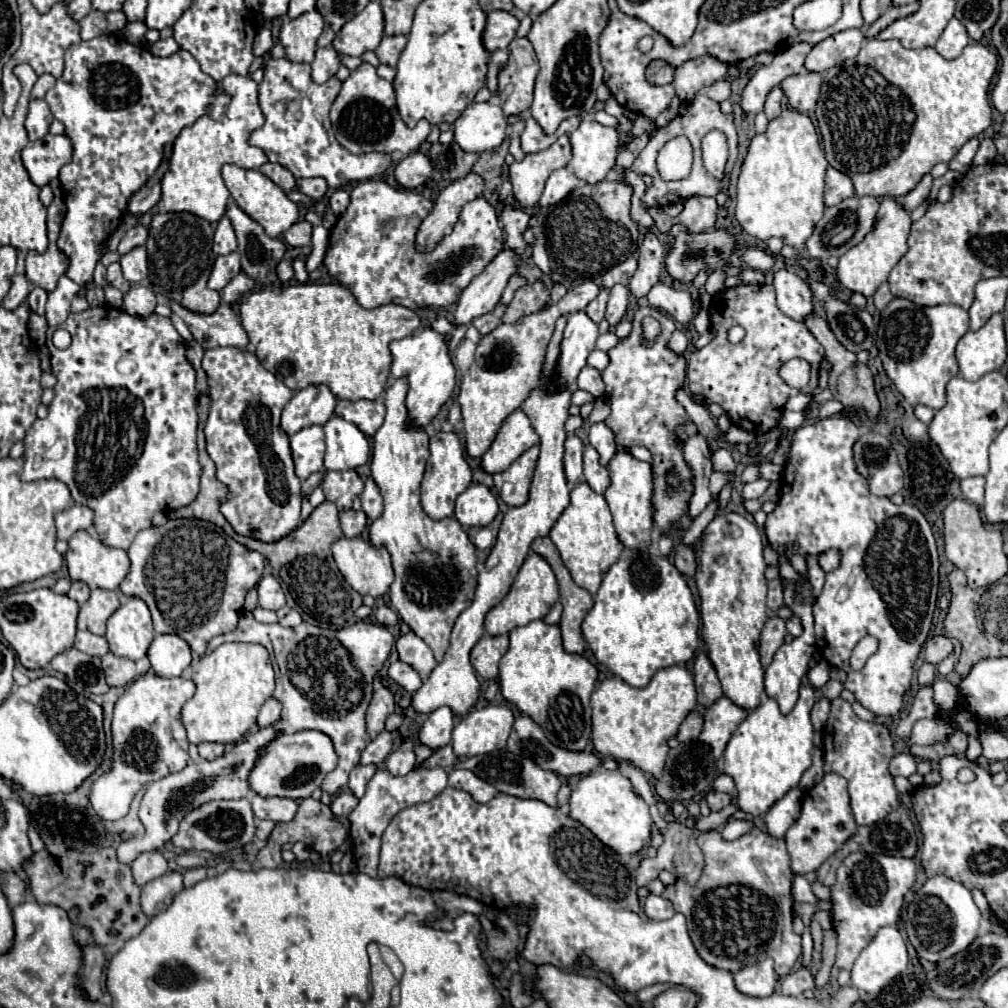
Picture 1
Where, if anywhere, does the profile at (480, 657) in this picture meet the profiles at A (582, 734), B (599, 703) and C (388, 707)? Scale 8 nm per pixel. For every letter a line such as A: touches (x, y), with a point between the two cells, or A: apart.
A: touches (502, 656)
B: apart
C: apart

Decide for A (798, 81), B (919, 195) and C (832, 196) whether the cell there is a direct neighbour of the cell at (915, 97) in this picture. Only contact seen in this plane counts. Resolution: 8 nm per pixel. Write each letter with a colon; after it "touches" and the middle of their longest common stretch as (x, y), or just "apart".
A: touches (820, 91)
B: touches (914, 186)
C: touches (845, 174)

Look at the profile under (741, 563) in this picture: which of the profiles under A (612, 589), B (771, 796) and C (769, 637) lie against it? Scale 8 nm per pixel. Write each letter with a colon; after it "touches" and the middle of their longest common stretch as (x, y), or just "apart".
A: touches (699, 616)
B: touches (757, 705)
C: touches (758, 641)

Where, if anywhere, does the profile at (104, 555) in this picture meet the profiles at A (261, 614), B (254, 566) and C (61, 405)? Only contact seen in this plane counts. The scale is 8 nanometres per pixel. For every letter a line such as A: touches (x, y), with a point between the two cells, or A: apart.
A: apart
B: touches (127, 571)
C: touches (105, 543)

